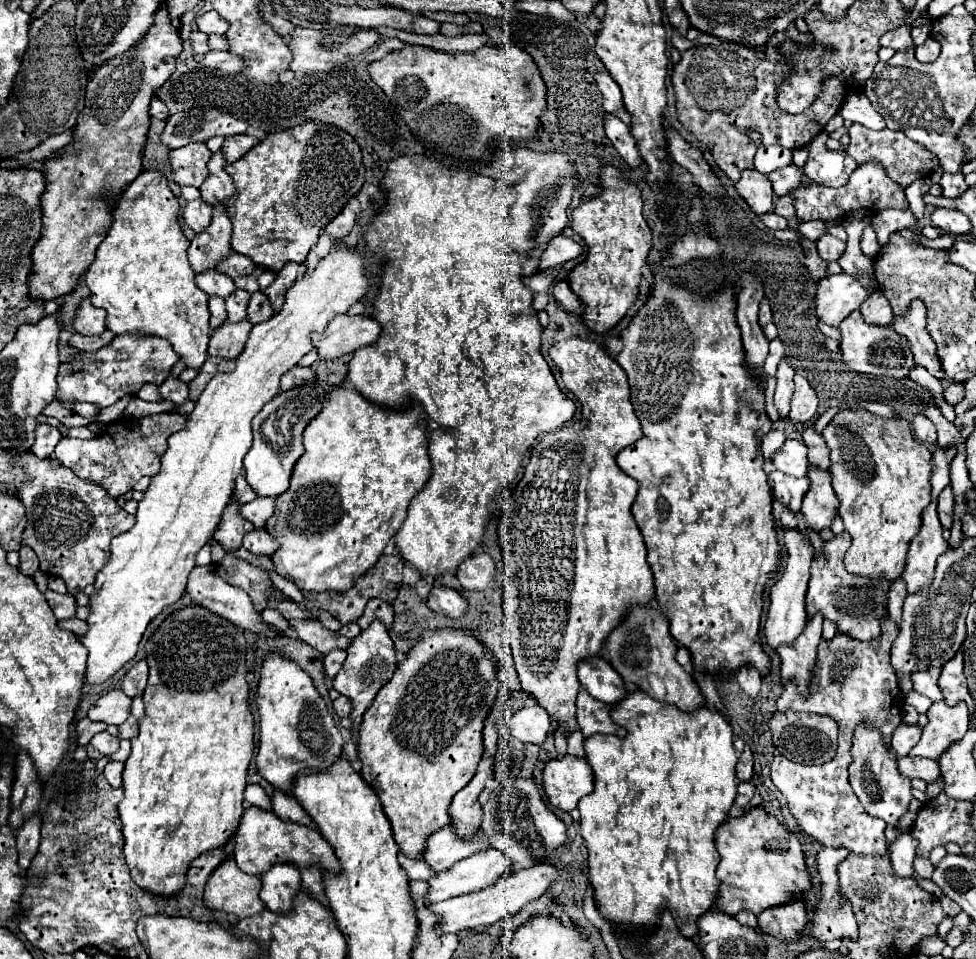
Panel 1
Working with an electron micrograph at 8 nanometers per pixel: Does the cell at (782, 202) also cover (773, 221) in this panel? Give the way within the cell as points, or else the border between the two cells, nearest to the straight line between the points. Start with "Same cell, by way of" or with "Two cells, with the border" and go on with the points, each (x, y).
Two cells, with the border (773, 211), (777, 212), (779, 215), (782, 215), (783, 217), (785, 217), (785, 219), (787, 219), (789, 228)

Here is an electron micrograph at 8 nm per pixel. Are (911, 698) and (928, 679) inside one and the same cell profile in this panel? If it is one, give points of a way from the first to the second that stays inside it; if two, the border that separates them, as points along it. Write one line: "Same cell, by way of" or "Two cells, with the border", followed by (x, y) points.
Two cells, with the border (912, 689), (913, 691), (916, 691), (917, 693), (925, 697), (929, 697), (929, 699), (931, 699), (931, 701), (934, 702)

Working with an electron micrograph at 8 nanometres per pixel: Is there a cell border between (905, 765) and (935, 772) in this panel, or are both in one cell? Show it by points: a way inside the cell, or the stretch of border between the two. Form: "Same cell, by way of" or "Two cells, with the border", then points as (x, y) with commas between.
Same cell, by way of (920, 772)

